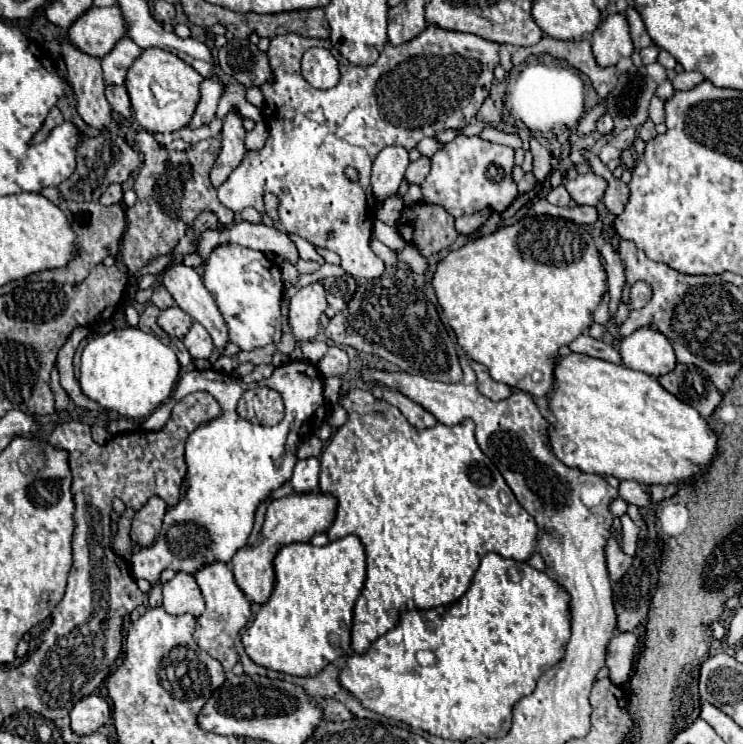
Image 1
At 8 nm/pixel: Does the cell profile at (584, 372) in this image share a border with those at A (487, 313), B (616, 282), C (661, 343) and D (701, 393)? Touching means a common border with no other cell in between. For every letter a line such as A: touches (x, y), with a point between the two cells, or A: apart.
A: touches (552, 375)
B: apart
C: touches (640, 370)
D: touches (681, 400)

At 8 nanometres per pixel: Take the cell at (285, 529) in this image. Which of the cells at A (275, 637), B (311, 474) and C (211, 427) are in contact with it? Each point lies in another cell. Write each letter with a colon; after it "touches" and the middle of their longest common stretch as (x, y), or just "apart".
A: touches (272, 565)
B: touches (306, 492)
C: touches (235, 553)

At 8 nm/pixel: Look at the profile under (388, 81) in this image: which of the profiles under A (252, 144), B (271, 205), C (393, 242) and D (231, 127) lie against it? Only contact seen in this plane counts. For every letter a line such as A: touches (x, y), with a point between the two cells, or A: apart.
A: touches (265, 139)
B: touches (277, 206)
C: touches (372, 228)
D: touches (232, 170)

